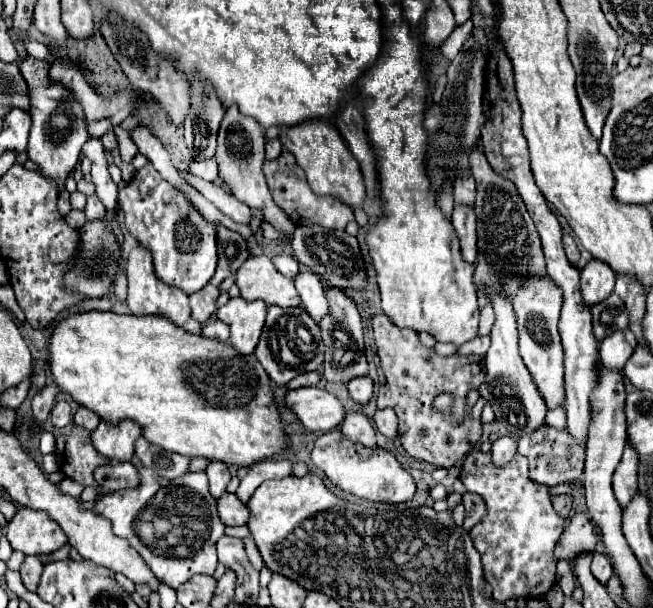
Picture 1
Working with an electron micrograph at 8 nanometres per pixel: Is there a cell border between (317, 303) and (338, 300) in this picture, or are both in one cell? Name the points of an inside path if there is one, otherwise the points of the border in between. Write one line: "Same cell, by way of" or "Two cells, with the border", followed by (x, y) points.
Two cells, with the border (319, 325), (321, 324), (321, 320), (326, 315), (330, 314), (329, 299), (326, 295), (326, 290), (322, 283), (323, 280)

